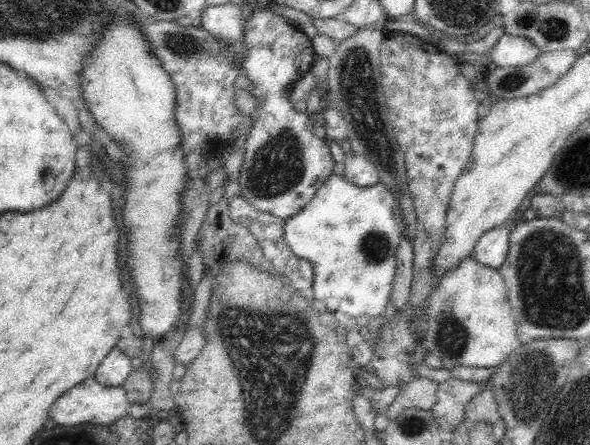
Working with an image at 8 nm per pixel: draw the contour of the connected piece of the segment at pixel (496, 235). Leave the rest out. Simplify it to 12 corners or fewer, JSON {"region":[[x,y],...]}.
{"region":[[511,224],[493,226],[473,246],[477,262],[498,269],[509,250]]}

